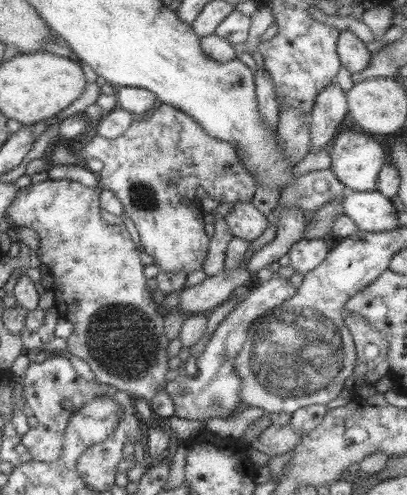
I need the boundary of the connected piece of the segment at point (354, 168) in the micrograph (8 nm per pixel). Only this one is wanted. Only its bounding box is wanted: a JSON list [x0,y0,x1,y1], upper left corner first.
[329,127,388,192]

